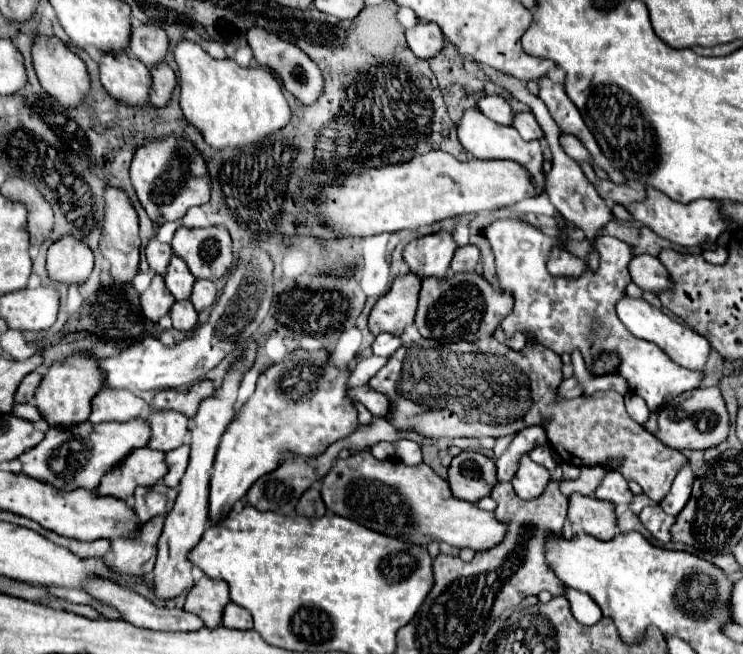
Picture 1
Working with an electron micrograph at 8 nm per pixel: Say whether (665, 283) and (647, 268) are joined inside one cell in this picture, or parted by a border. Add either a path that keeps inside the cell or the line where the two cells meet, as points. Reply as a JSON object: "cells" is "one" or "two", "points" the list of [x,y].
{"cells":"one","points":[[653,280]]}

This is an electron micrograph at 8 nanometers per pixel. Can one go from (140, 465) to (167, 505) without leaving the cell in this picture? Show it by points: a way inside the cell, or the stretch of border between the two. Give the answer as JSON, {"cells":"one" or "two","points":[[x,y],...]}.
{"cells":"two","points":[[131,501],[131,498],[134,495],[135,489],[137,487],[150,487],[161,482]]}

